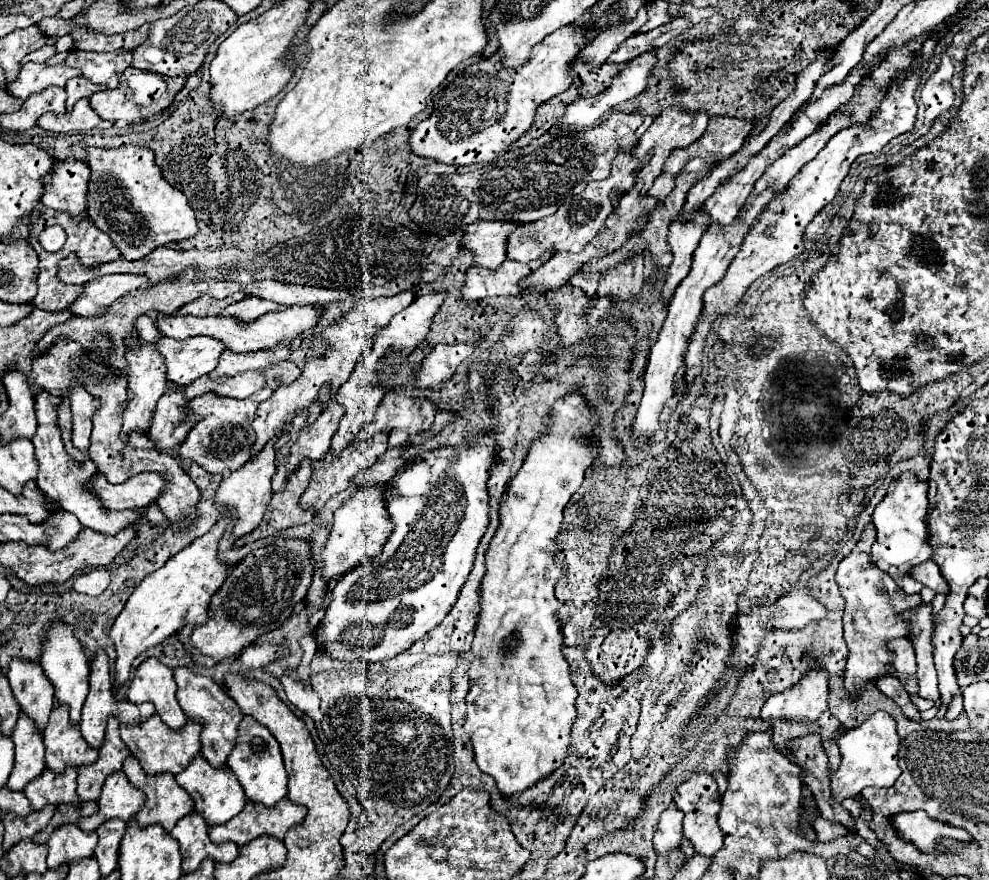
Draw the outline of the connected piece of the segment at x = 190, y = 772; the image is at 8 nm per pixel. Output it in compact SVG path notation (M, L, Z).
M200 753L190 761L190 765L186 769L182 769L176 775L176 781L194 799L196 811L204 815L204 819L208 821L208 825L220 825L220 823L230 821L246 805L246 795L242 793L242 785L238 783L238 779L234 779L234 773L228 767L222 767L222 769L212 767L210 763L206 763L206 759Z

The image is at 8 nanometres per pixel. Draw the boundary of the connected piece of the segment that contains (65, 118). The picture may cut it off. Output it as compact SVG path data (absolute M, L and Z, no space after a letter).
M80 99L72 111L64 113L64 115L54 115L54 113L46 113L38 119L38 125L46 131L58 133L58 135L68 135L68 133L80 133L80 131L88 131L92 127L96 127L100 123L100 117L94 113L94 109L90 107L88 99Z

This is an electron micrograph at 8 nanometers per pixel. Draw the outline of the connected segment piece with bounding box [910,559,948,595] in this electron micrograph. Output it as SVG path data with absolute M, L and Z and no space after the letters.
M930 559L926 563L920 563L918 567L914 567L914 571L912 571L910 577L914 581L918 581L918 583L930 587L930 589L934 589L936 593L944 593L944 595L948 593L946 579L942 579L942 573L940 573L938 565L934 561L930 561Z

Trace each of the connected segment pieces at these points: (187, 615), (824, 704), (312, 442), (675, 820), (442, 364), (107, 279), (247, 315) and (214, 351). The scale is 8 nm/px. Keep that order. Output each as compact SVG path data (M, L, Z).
M222 517L212 531L194 539L194 543L186 545L178 555L172 555L164 567L150 573L130 595L122 613L116 617L110 637L116 647L116 685L124 685L130 677L132 661L144 653L148 647L158 645L172 633L180 631L186 623L202 625L208 621L208 605L212 595L222 587L226 575L230 573L230 565L218 559L218 543L224 535L230 517Z
M812 665L808 673L790 689L774 693L762 705L762 719L788 717L816 721L828 709L828 673Z
M326 385L326 387L322 387L322 389L318 391L318 401L320 401L320 403L326 403L326 407L322 409L320 417L318 417L314 423L307 422L307 413L305 411L294 418L290 443L286 443L286 447L282 447L276 454L276 472L272 477L273 491L278 491L278 489L284 487L288 475L300 465L302 459L318 461L318 459L322 459L324 453L330 449L330 439L334 437L334 431L338 429L338 423L340 423L340 419L342 419L342 415L344 415L344 407L336 401L336 391L332 391L330 385Z
M670 805L660 815L660 821L654 833L654 849L656 853L666 853L670 849L680 847L680 841L682 841L682 811Z
M436 345L434 351L422 361L420 371L416 373L416 385L424 387L438 387L442 381L450 379L456 367L472 355L476 345Z
M104 275L86 283L76 303L70 305L68 311L72 315L84 315L84 317L102 315L104 309L110 307L114 301L124 297L128 291L140 287L142 289L148 287L146 275Z
M248 295L248 297L232 303L230 307L226 307L222 311L222 315L234 315L234 317L238 317L242 321L250 321L250 319L258 319L260 315L266 315L268 311L278 311L278 309L282 309L280 303L270 303L266 299Z
M162 337L156 343L168 365L168 381L176 385L190 385L194 379L208 375L218 367L218 359L226 345L210 337L190 337L184 341Z

